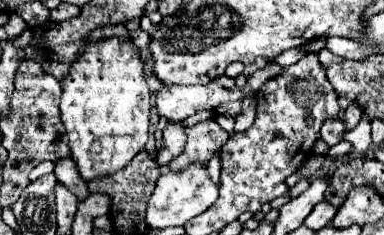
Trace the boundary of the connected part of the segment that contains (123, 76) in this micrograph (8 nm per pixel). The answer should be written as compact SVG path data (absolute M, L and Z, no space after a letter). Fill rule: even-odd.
M106 37L96 43L88 43L82 55L70 65L68 75L60 81L62 85L62 123L66 125L70 139L70 157L76 159L80 177L92 181L106 177L128 165L148 141L150 125L150 91L144 81L144 65L138 51L126 37Z

